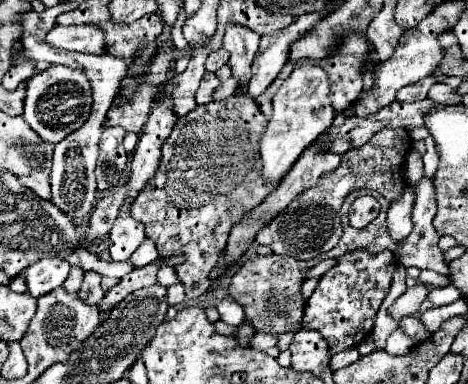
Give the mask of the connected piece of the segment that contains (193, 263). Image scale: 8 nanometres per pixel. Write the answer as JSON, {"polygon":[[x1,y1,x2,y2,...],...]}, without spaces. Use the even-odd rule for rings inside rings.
{"polygon":[[232,95,224,101,214,101,208,105,198,105,194,113,178,119,172,135,162,147,162,161,154,181,136,197,132,205,132,217,142,221,146,235,156,241,160,255,178,255,186,253,186,263,178,265,176,273,186,287,186,297,196,299,204,295,210,287,210,271,216,265,220,253,226,249,230,227,242,219,244,213,254,209,270,195,278,183,266,185,262,179,262,161,260,161,260,137,268,125,268,117,258,109,256,101,250,95],[228,111,228,119,220,119,212,113]]}

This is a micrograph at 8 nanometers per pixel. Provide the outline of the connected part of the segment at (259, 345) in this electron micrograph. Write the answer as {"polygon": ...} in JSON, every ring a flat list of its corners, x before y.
{"polygon":[[254,333,252,341,250,341,250,347,256,349,256,351,266,351,270,347,274,347,278,341,278,337,270,335,270,333]]}

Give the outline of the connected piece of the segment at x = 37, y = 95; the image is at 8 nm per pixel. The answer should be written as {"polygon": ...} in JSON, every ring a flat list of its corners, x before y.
{"polygon":[[54,65,44,73,38,73,32,79,28,79,22,117,44,141,52,145,62,141,74,129,82,127,90,115,90,109,92,109,92,89,90,89,88,77,80,69]]}

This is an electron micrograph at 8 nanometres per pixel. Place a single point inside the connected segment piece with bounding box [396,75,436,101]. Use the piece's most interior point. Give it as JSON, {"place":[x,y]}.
{"place":[417,91]}

